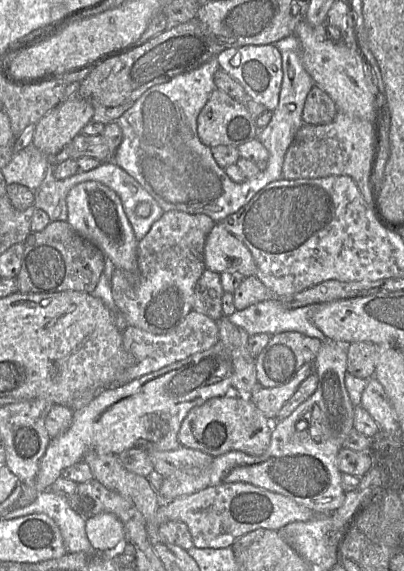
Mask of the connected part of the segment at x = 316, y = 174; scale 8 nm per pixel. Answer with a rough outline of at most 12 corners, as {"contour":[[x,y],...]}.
{"contour":[[372,122],[303,124],[284,179],[349,176],[377,215]]}

